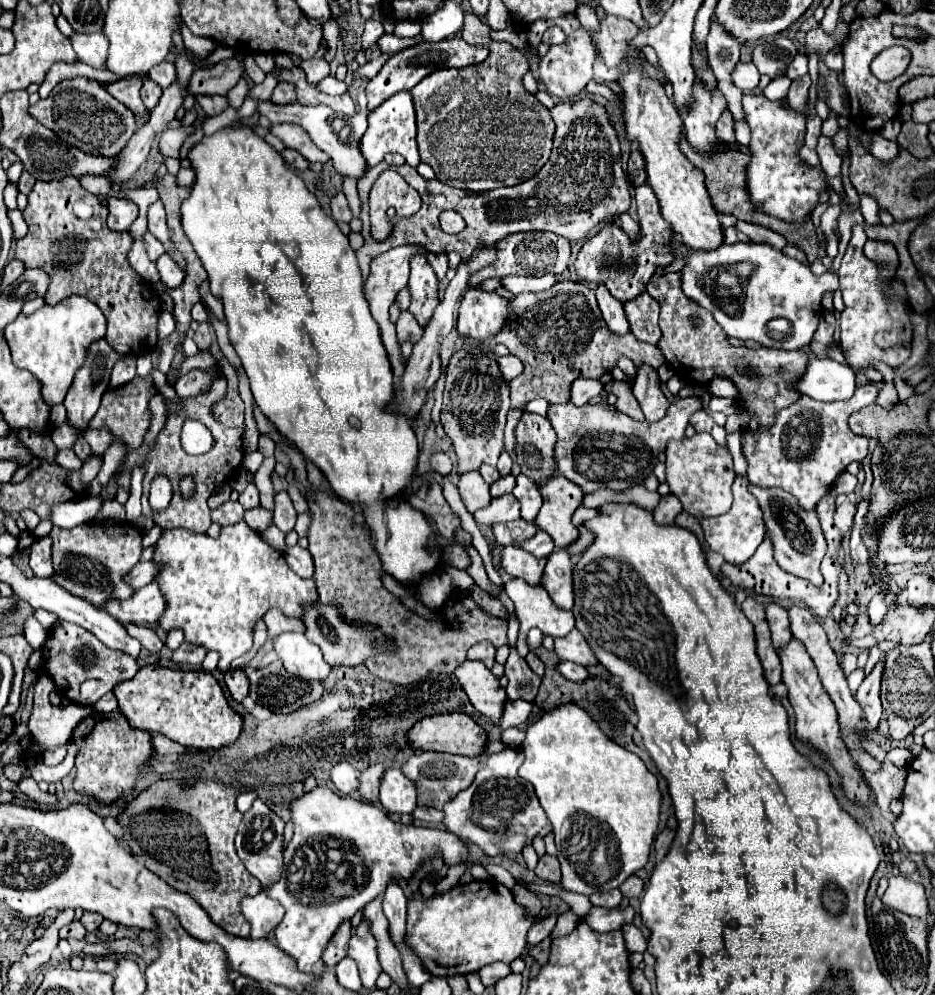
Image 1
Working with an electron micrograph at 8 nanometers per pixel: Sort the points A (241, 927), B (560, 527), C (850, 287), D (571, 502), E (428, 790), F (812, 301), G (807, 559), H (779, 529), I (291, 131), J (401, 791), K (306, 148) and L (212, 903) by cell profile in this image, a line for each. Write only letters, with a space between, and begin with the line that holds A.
A L
B D
C
E
F
G H
I K
J

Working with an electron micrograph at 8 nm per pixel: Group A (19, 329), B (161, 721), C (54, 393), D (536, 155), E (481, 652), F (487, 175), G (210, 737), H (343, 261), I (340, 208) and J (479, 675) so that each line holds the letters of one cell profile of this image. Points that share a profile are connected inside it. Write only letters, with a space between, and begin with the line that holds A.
A C
B G
D F
E
H
I
J

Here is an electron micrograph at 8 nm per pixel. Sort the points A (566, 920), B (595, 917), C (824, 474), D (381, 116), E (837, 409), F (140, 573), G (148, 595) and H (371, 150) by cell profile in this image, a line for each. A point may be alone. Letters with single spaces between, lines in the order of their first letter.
A
B
C E
D H
F
G

